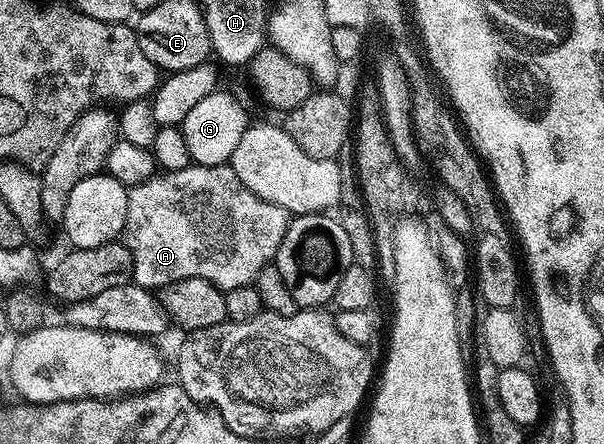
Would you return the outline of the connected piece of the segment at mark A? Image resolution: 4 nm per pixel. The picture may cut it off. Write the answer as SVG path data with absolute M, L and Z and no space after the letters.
M169 175L169 181L156 181L154 176L150 177L142 185L137 185L129 189L127 195L127 219L131 223L131 233L133 229L133 241L128 242L129 249L133 253L133 271L131 274L132 280L138 285L146 287L154 287L153 285L164 286L171 281L179 279L191 279L189 273L197 273L197 229L193 229L193 221L185 221L185 213L181 213L181 209L177 209L177 197L181 197L181 193L177 193L177 185L173 185L173 177Z

